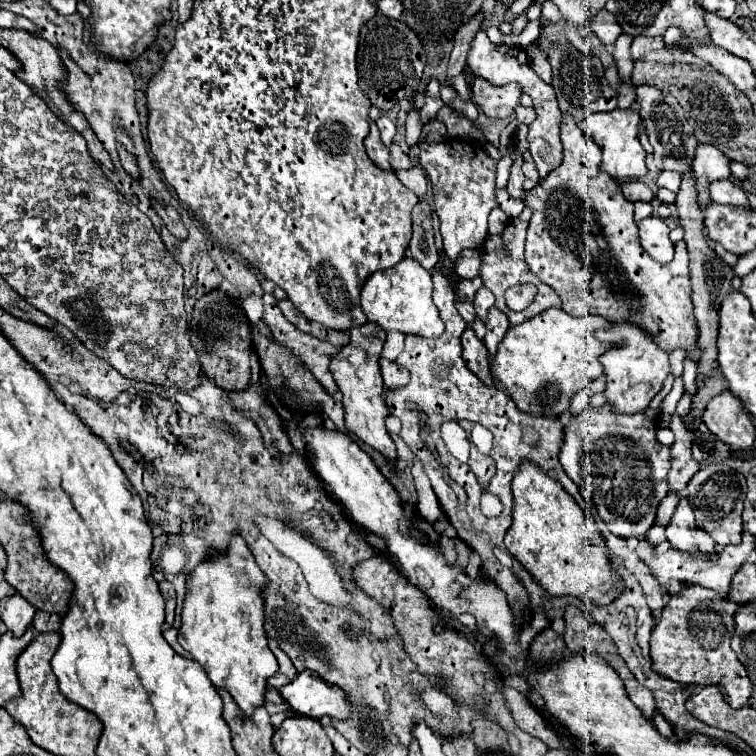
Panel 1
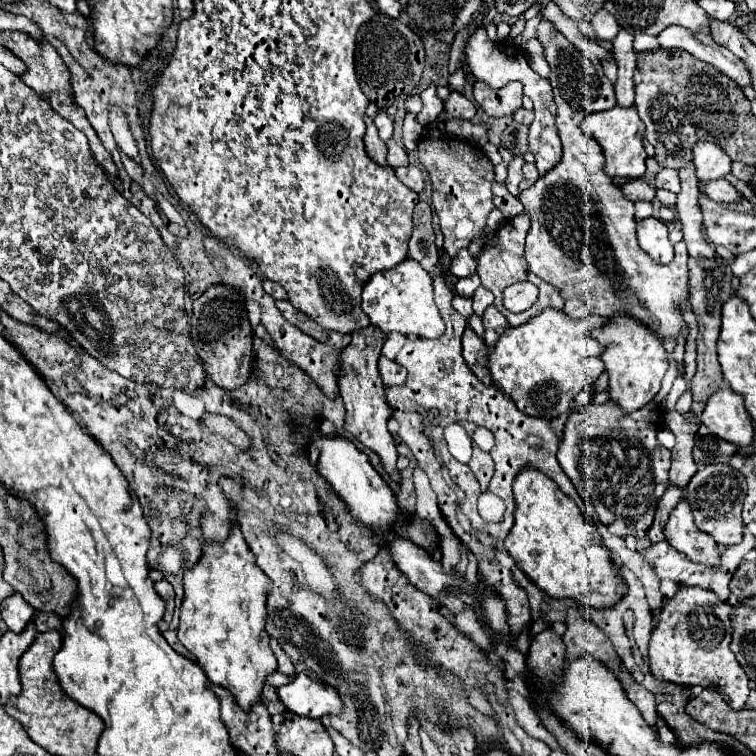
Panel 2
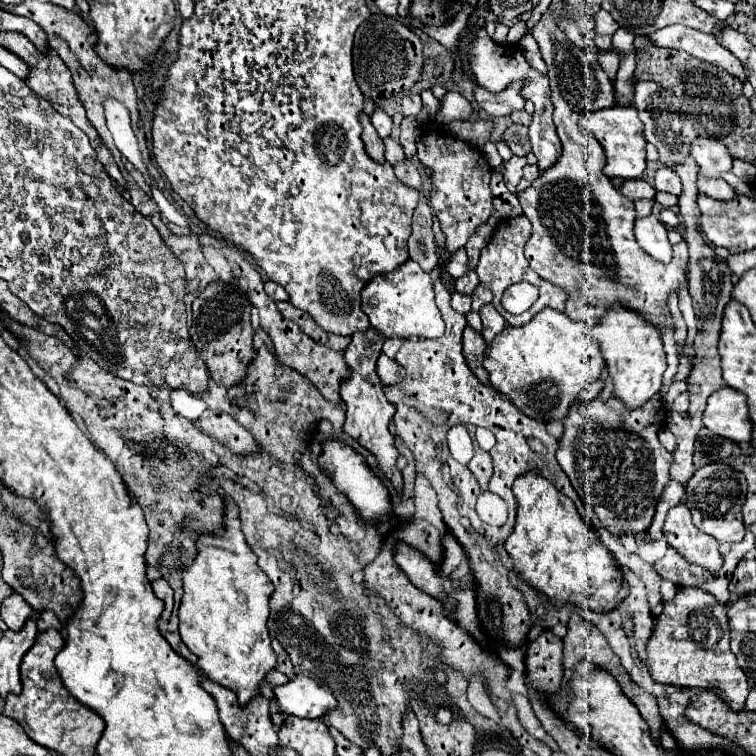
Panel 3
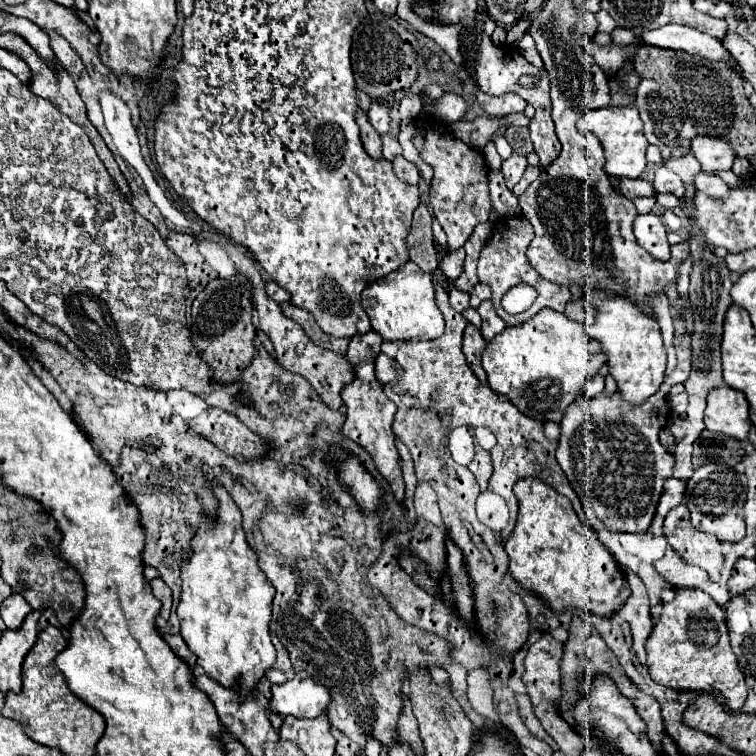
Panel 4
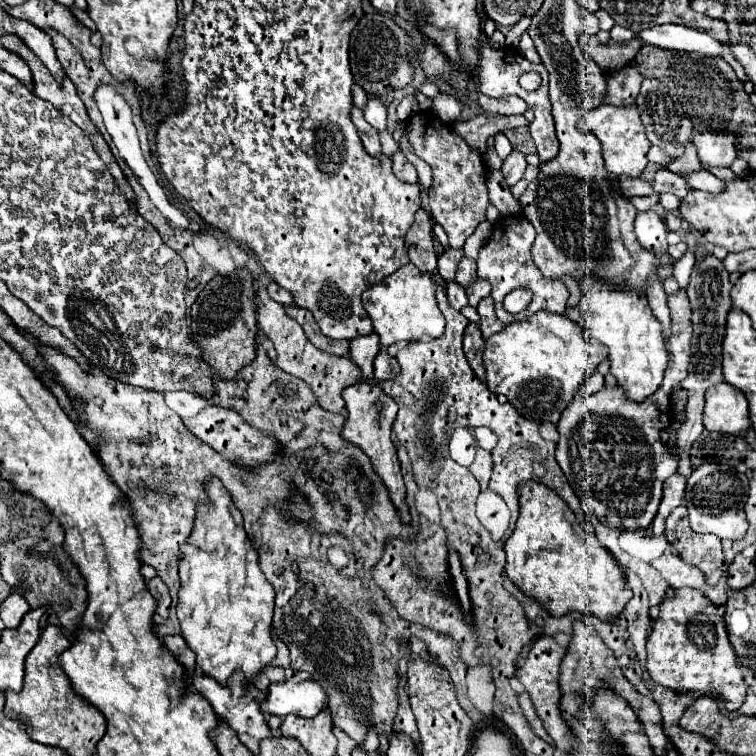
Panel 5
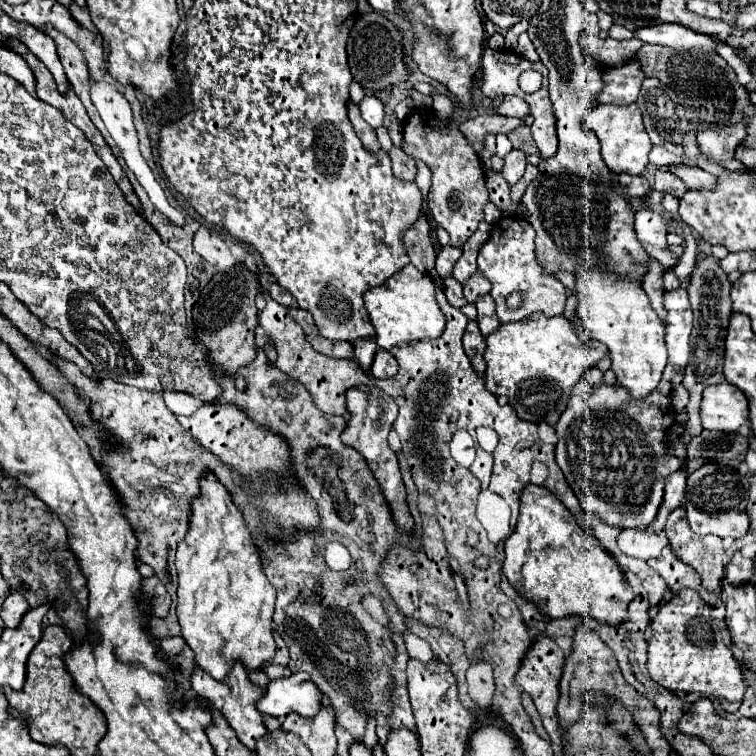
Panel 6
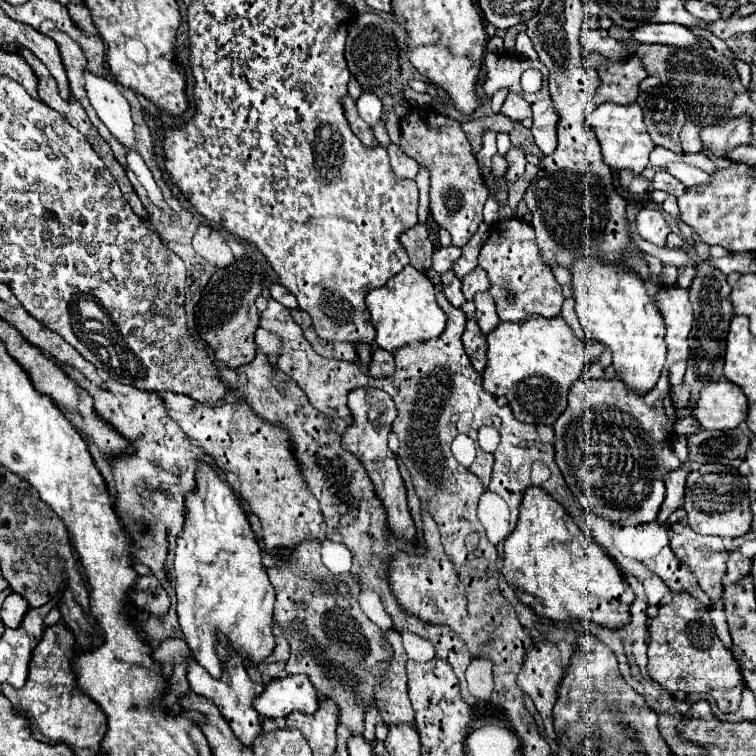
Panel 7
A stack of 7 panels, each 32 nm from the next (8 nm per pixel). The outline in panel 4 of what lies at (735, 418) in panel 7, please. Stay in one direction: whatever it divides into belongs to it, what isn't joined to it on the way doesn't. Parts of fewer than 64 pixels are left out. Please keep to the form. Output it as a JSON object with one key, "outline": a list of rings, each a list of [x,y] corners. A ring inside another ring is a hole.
{"outline":[[[722,384],[708,392],[704,424],[712,432],[722,432],[736,440],[746,440],[750,430],[748,402],[740,390]]]}

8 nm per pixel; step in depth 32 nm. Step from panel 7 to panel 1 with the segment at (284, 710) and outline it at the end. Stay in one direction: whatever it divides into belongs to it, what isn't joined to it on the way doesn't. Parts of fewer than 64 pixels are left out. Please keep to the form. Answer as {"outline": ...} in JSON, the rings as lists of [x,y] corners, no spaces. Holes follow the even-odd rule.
{"outline":[[[310,670],[300,672],[278,692],[290,706],[290,710],[308,718],[334,716],[344,720],[350,714],[350,702],[346,700],[344,690],[330,686],[320,678],[314,678]]]}

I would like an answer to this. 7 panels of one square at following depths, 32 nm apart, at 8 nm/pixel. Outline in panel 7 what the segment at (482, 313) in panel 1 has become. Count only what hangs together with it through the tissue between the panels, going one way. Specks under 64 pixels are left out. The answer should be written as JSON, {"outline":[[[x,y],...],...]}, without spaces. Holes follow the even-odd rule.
{"outline":[[[476,266],[472,272],[468,272],[462,278],[462,292],[464,292],[466,300],[472,300],[474,292],[486,292],[488,288],[490,288],[490,284],[488,284],[486,272],[480,266]]]}

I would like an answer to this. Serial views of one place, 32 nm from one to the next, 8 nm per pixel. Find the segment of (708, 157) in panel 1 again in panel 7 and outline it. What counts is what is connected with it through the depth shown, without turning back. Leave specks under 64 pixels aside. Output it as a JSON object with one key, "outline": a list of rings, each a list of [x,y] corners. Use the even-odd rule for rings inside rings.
{"outline":[[[740,114],[730,118],[726,124],[706,126],[700,132],[700,138],[706,148],[724,158],[728,148],[734,148],[736,144],[752,144],[752,118],[748,114]]]}

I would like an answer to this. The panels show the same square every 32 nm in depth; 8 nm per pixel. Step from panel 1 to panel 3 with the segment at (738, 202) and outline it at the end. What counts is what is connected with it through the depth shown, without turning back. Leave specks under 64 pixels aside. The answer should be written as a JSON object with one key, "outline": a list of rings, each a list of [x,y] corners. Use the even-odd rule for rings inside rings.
{"outline":[[[698,176],[696,186],[700,192],[704,192],[706,196],[712,196],[716,200],[730,200],[734,196],[734,188],[730,184],[726,184],[722,178]]]}

